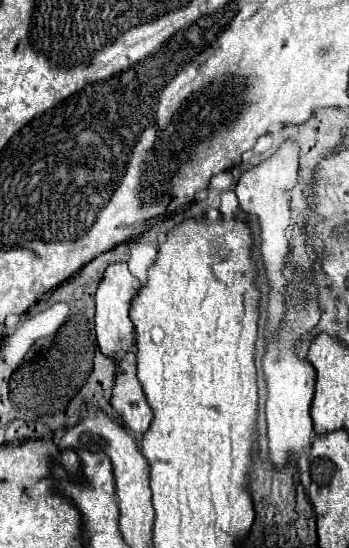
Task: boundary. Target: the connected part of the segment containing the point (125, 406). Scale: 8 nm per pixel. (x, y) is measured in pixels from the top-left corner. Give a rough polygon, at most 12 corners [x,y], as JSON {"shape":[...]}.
{"shape":[[129,351],[117,365],[111,405],[135,433],[153,411]]}

